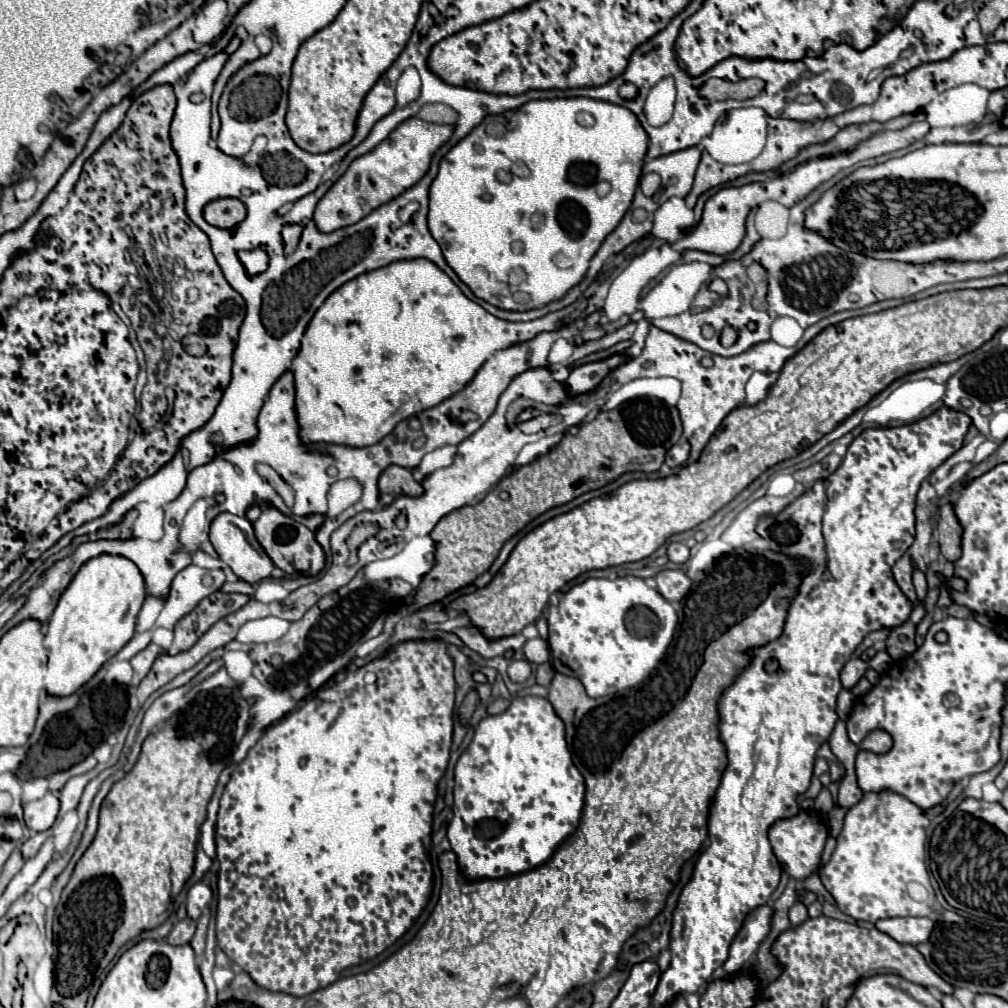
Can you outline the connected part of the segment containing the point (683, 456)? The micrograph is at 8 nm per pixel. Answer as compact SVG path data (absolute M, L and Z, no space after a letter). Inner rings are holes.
M682 438L676 446L672 446L666 454L666 464L670 468L676 468L676 466L682 466L686 460L688 460L688 454L690 454L690 444Z

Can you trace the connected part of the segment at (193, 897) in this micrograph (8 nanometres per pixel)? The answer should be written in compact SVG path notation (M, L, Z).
M202 882L194 884L188 890L188 900L186 900L186 912L188 912L188 916L192 920L198 920L200 914L202 914L202 910L208 906L210 898L212 898L212 890L210 890L208 884L202 884Z

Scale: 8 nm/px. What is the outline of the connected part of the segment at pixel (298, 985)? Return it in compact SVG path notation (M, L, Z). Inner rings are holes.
M408 640L408 642L400 642L396 646L392 646L386 656L376 658L372 662L368 662L362 668L350 670L346 674L344 680L334 682L332 686L324 686L318 692L314 692L312 696L308 696L304 700L304 704L290 712L286 718L282 718L278 724L270 726L264 730L262 738L248 750L246 758L236 766L236 770L230 776L230 782L224 788L224 794L220 798L220 810L218 810L218 820L216 820L216 860L218 860L218 912L216 912L216 936L218 936L218 946L226 952L226 956L236 962L244 972L248 972L252 976L252 980L270 990L270 992L286 992L292 996L306 996L312 994L320 988L330 986L332 982L338 980L340 972L348 966L360 964L368 958L374 958L376 954L380 954L382 950L386 950L390 944L394 944L410 926L412 922L418 918L418 914L422 912L428 892L432 888L432 862L430 862L430 846L432 846L432 812L434 812L434 802L436 802L436 790L438 790L438 780L444 776L446 766L448 766L448 758L450 758L450 746L452 746L452 732L454 732L454 692L456 692L456 682L454 682L454 660L448 656L448 644L442 640ZM366 672L374 672L376 674L376 682L374 684L366 684L364 682L364 674Z

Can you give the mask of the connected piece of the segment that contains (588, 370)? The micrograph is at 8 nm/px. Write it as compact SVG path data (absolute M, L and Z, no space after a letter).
M614 354L606 360L600 360L600 362L588 362L588 364L582 364L578 368L574 368L566 380L566 388L570 394L584 394L584 392L590 392L594 390L602 378L606 374L610 374L614 368L618 368L620 364L628 362L626 354Z

